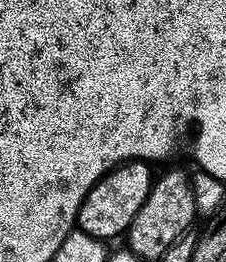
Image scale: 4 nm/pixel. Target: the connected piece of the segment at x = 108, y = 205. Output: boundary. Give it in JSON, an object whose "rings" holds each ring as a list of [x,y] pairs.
{"rings":[[[127,162],[116,170],[110,170],[91,189],[89,196],[85,196],[79,213],[78,229],[106,244],[111,244],[114,238],[122,239],[131,229],[133,220],[137,220],[141,208],[145,208],[149,192],[153,192],[157,174],[151,170],[154,169],[150,162]]]}

